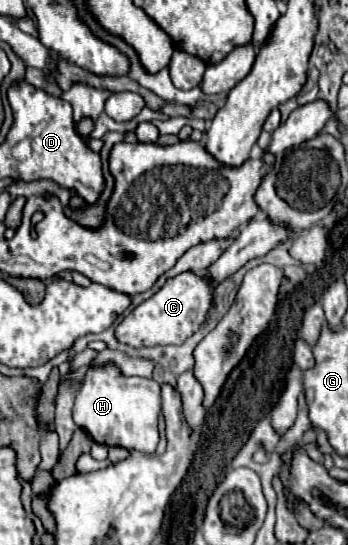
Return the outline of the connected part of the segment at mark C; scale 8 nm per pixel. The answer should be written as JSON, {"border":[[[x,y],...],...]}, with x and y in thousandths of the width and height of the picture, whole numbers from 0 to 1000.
{"border":[[[520,501],[480,519],[422,552],[394,560],[330,604],[336,626],[371,637],[451,637],[451,633],[520,633],[583,593],[612,552],[612,530],[583,519],[583,508],[560,501]]]}

